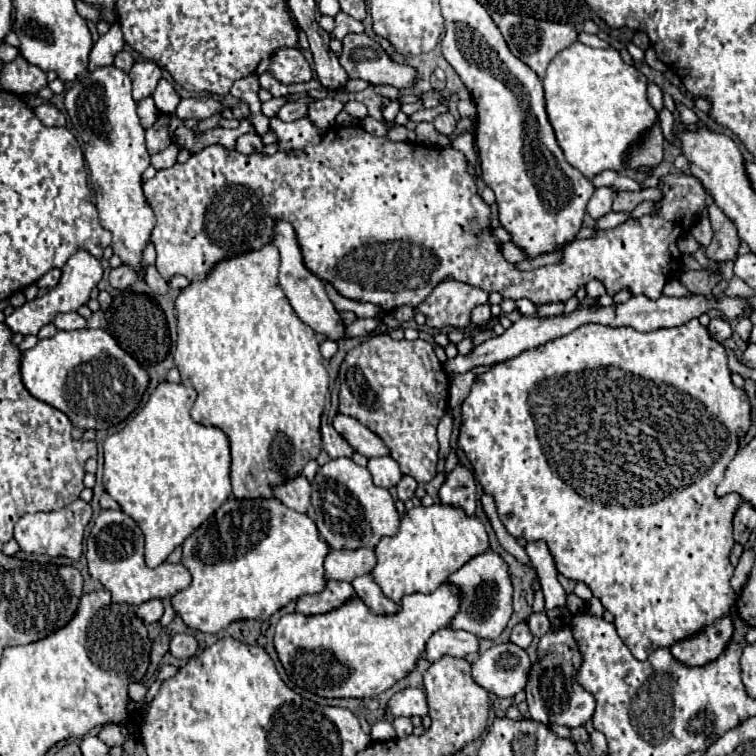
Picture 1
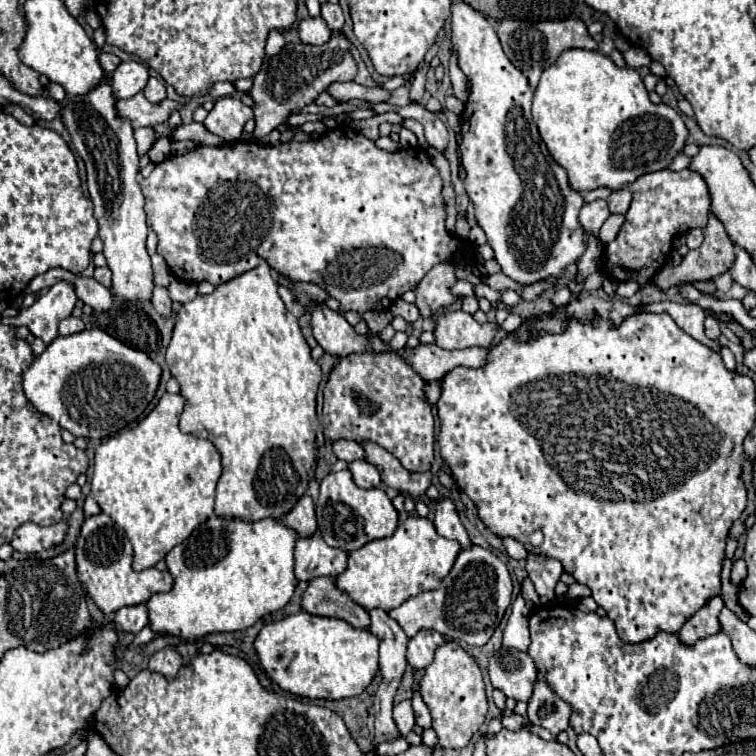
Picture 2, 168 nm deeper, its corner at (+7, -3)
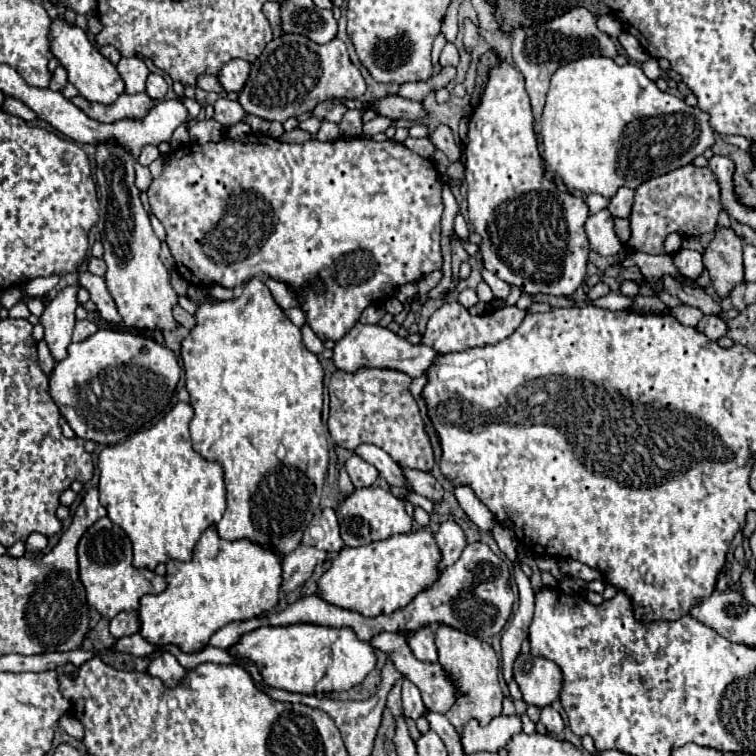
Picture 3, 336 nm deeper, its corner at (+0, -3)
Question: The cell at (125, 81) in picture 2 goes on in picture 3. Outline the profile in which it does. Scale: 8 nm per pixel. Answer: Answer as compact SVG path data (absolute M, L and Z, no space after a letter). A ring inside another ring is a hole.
M121 57L117 71L121 79L125 81L125 93L143 93L145 91L145 81L149 77L149 69L139 57Z

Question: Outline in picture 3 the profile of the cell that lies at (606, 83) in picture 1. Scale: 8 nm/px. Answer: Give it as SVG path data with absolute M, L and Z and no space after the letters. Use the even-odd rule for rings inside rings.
M581 57L577 61L571 61L563 67L559 67L553 77L551 77L551 85L549 85L549 91L547 91L547 101L545 101L545 107L543 107L543 113L541 113L541 141L543 141L543 157L545 157L545 163L547 167L563 179L563 183L567 185L569 191L579 191L579 193L599 193L603 197L613 197L617 193L619 187L629 187L629 189L637 189L643 181L651 179L651 177L657 177L657 175L665 175L673 169L679 169L683 165L689 165L697 155L703 155L705 149L709 149L713 143L715 143L715 137L713 137L713 129L709 127L709 115L703 113L701 109L697 107L689 107L685 101L677 99L675 95L671 93L663 93L657 89L657 85L645 77L643 69L635 63L627 63L627 65L617 65L613 59L609 57Z

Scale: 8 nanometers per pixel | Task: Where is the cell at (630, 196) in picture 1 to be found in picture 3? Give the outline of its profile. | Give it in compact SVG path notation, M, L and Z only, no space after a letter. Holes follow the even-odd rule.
M621 187L609 203L609 211L613 213L613 217L629 217L633 207L633 191L629 187Z

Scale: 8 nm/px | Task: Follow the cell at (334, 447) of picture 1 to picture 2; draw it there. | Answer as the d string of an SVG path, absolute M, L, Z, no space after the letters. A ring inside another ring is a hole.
M336 441L332 443L334 447L334 455L342 461L356 461L356 459L364 459L364 449L360 443L356 441Z

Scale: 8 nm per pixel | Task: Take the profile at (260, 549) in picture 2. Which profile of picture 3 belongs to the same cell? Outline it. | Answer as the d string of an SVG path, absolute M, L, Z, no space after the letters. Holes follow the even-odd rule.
M215 527L205 529L203 535L201 535L201 539L199 539L199 543L197 543L195 549L193 549L193 559L191 559L191 561L183 563L183 561L173 561L173 559L171 559L171 561L167 563L167 575L165 575L165 579L167 579L167 589L165 589L163 593L159 593L159 595L145 595L145 597L141 599L141 607L139 607L141 635L143 635L147 641L157 643L157 645L177 645L177 647L181 647L185 653L195 653L195 651L199 651L199 649L203 647L203 643L207 643L207 639L209 639L217 629L221 629L223 625L233 623L233 621L249 621L249 619L255 619L255 617L259 617L259 615L263 615L263 613L271 611L271 609L279 603L279 591L281 591L281 583L283 583L283 577L281 577L283 567L281 567L281 563L283 563L283 555L279 555L279 553L277 553L275 549L271 549L271 547L253 543L253 541L249 541L249 539L227 541L227 539L221 539L221 537L217 535Z

